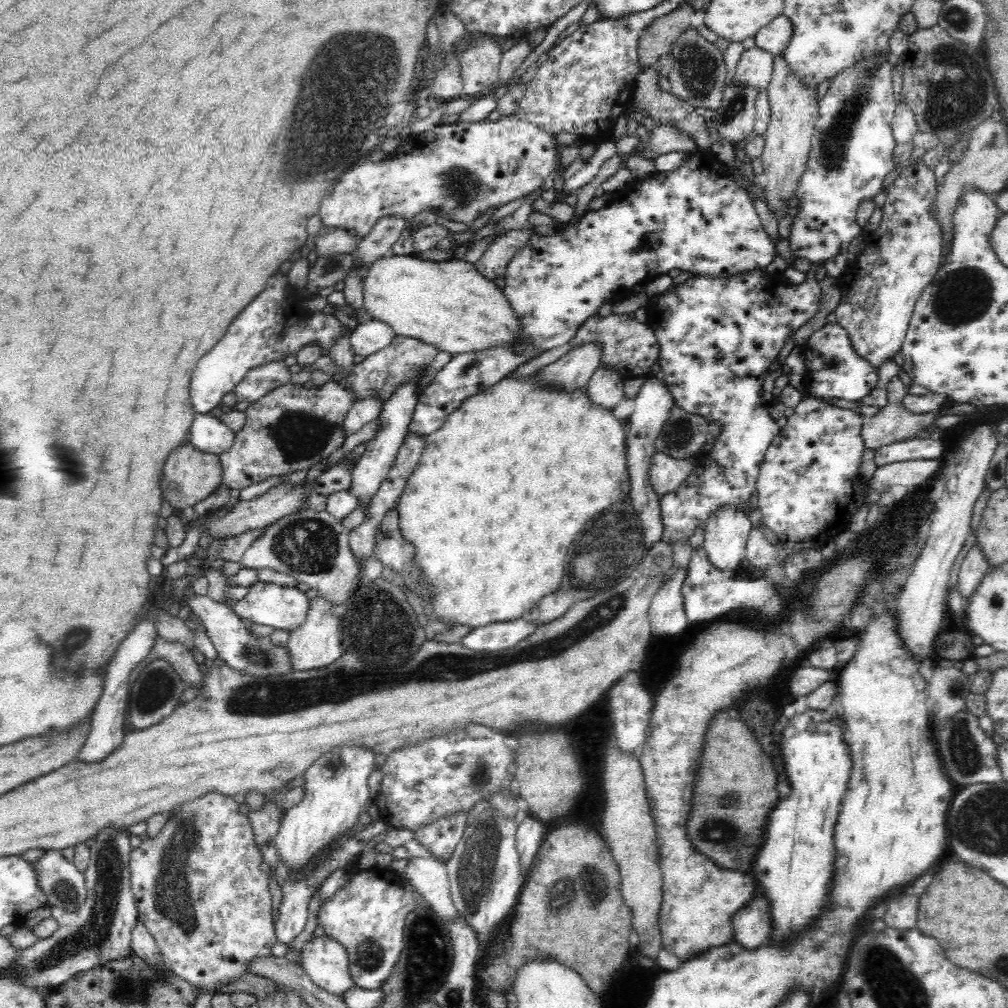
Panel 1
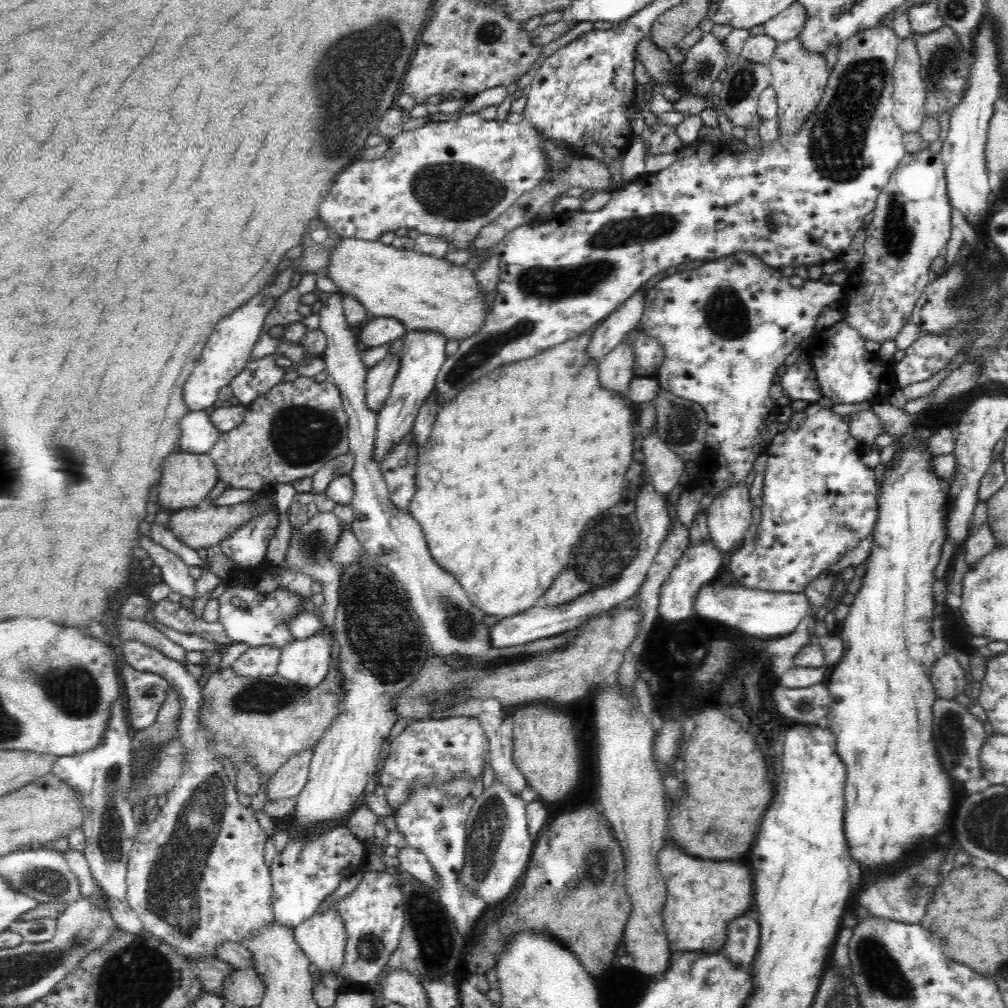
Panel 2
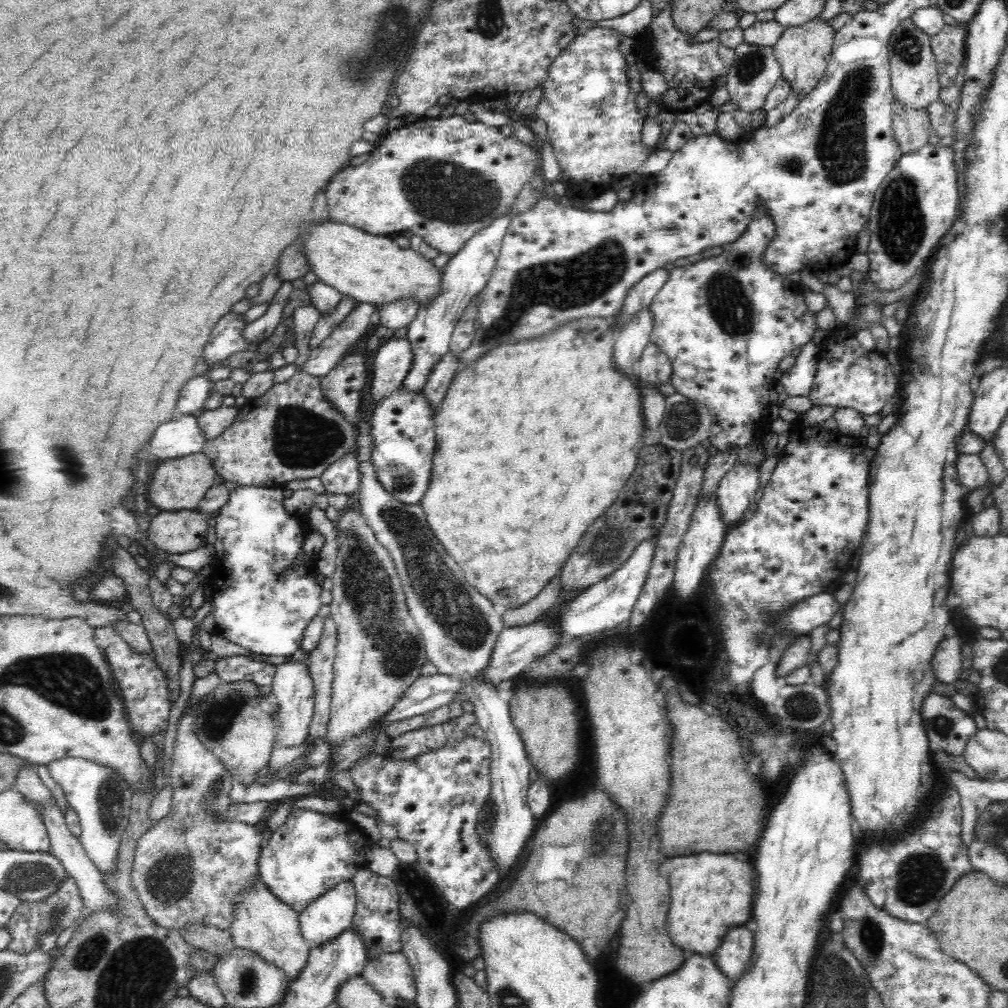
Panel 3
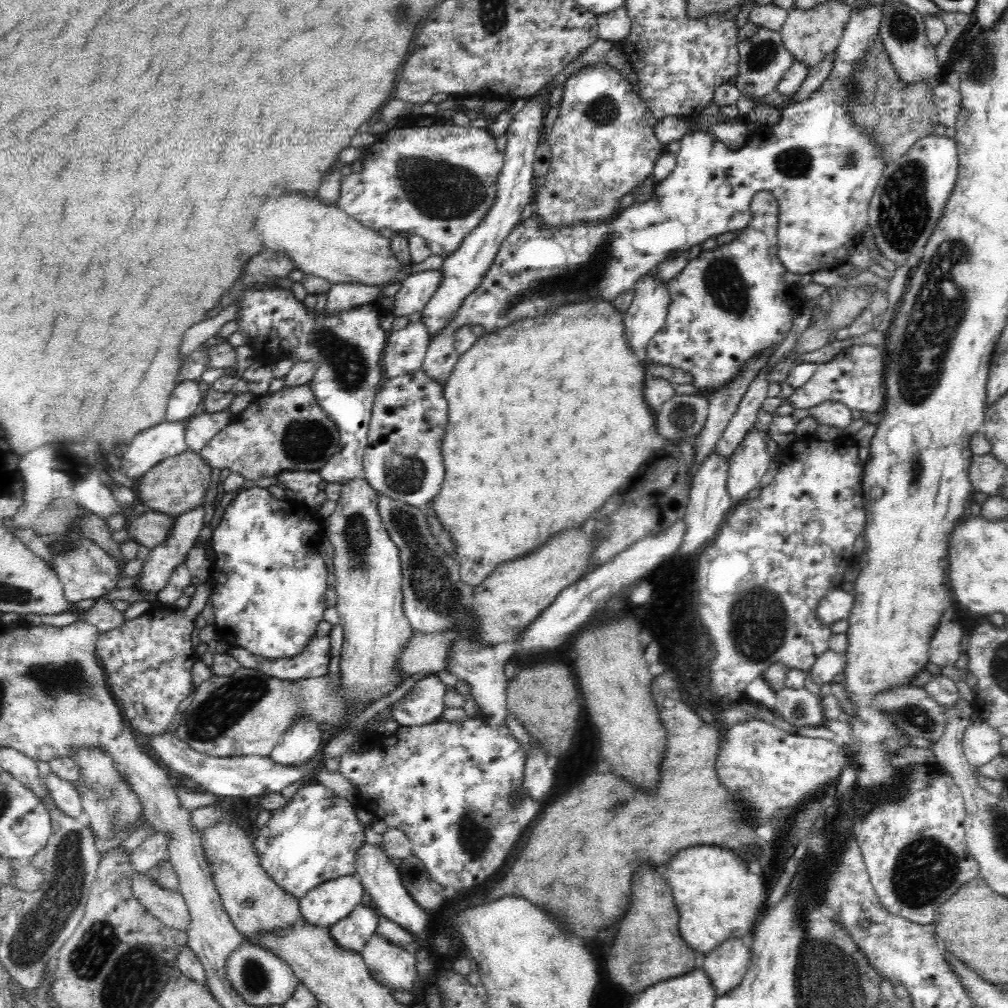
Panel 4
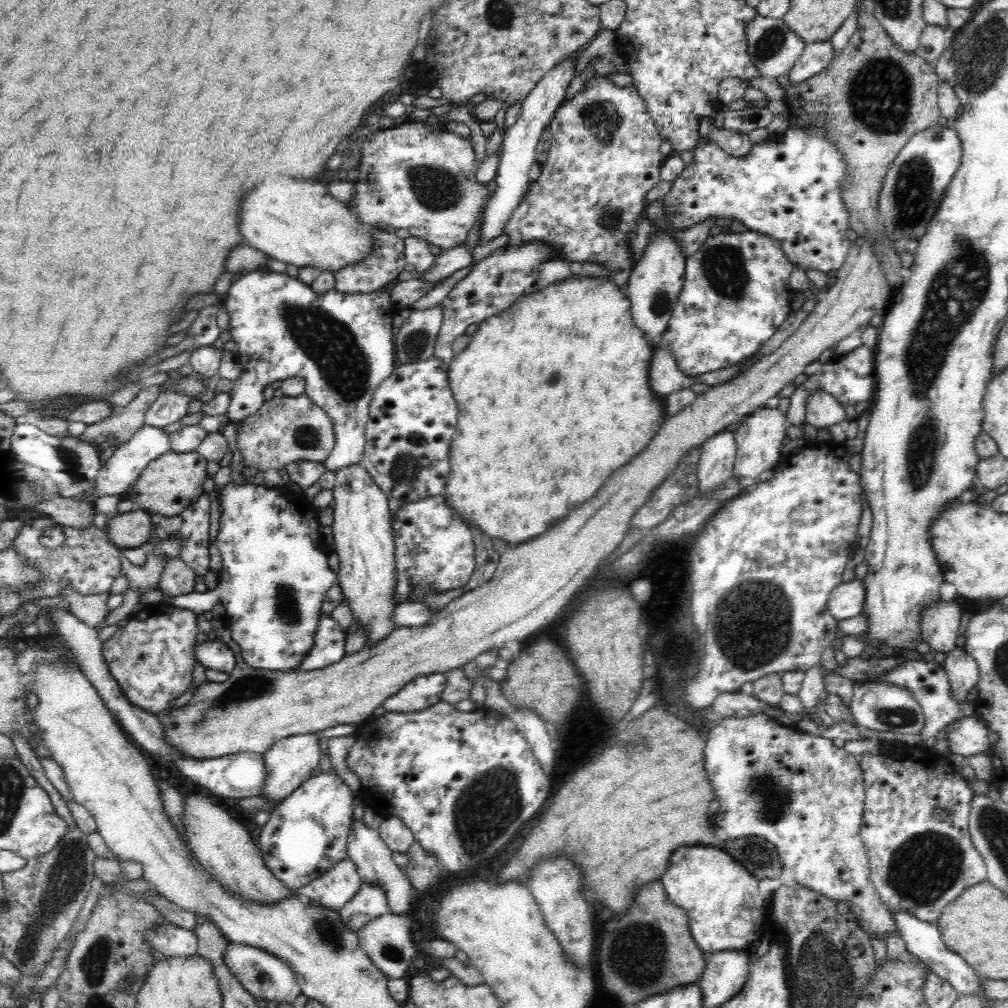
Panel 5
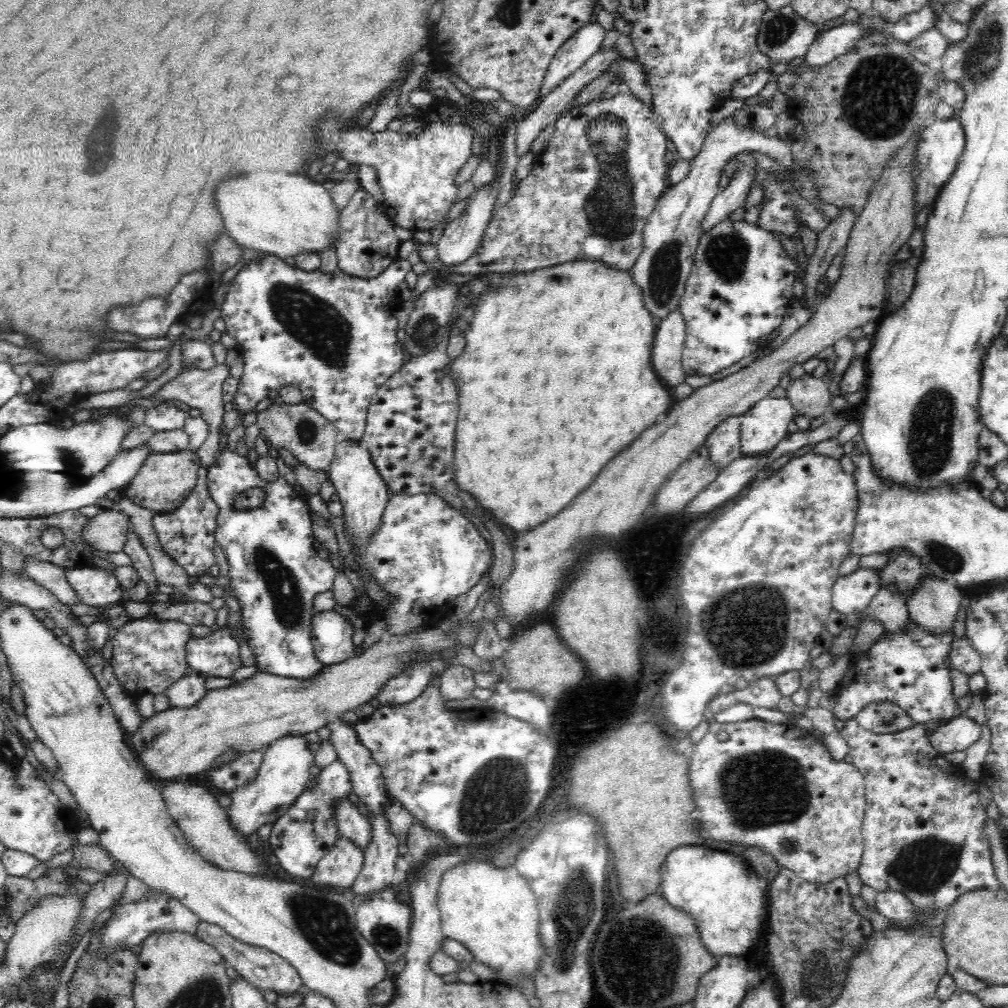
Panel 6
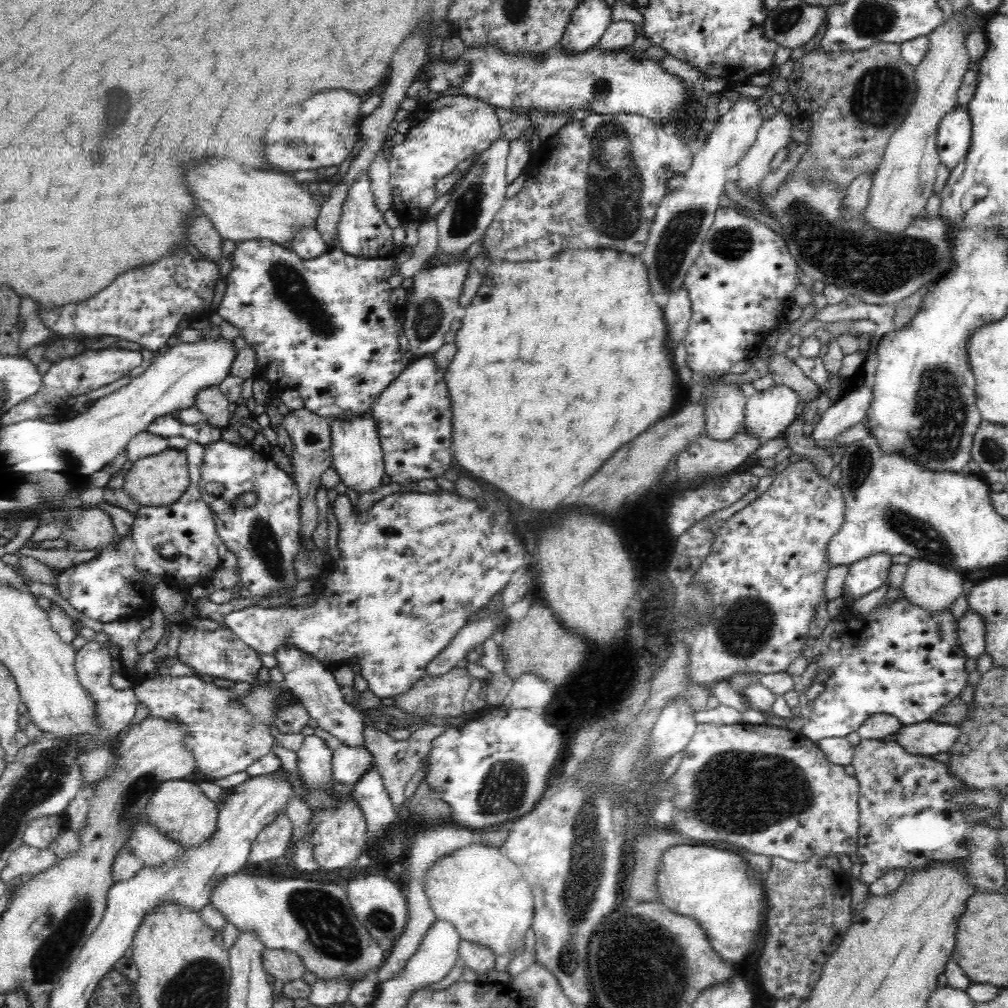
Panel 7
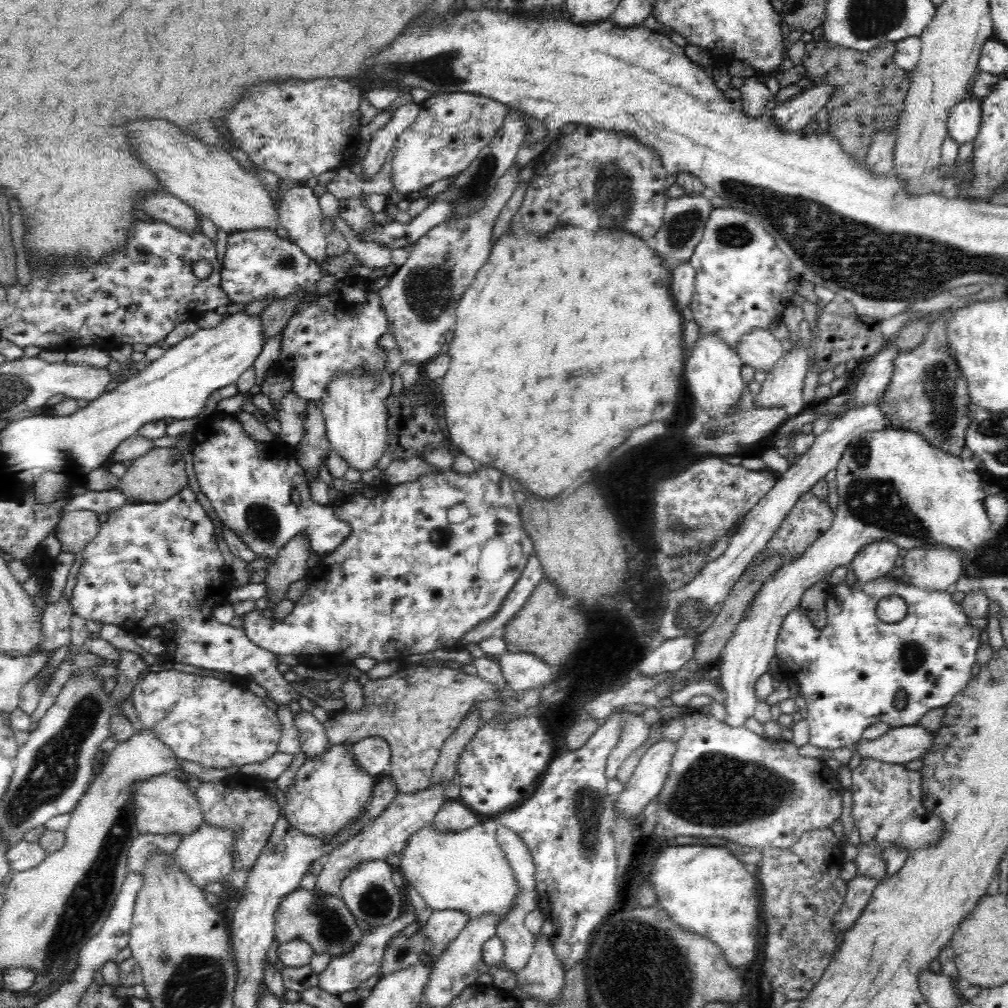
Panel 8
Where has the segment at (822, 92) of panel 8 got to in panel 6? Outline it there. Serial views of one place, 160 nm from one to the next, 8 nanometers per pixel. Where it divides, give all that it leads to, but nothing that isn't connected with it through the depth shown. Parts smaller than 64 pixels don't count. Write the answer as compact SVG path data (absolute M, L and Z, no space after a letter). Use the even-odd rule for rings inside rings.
M740 153L736 160L738 176L729 183L723 192L717 193L702 222L702 234L720 222L726 222L730 214L741 208L753 186L753 167L758 164L751 154Z

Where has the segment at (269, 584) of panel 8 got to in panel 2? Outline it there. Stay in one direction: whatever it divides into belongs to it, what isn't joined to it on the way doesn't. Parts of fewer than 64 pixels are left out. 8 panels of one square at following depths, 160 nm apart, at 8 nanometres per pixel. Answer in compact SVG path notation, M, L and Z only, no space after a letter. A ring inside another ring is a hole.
M299 376L292 382L277 384L251 402L244 422L234 430L222 433L208 453L215 462L219 480L228 483L231 489L251 488L261 493L273 493L277 484L312 476L326 462L348 451L348 415L338 387L329 379L318 383L313 377Z

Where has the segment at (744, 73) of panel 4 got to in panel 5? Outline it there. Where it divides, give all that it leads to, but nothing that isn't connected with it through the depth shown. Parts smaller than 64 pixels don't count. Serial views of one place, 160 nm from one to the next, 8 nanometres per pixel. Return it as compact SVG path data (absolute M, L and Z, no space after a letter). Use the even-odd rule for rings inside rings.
M758 14L746 22L744 39L746 39L746 50L750 55L750 61L758 69L760 77L778 78L787 74L805 48L804 41L790 31L783 20L764 18Z

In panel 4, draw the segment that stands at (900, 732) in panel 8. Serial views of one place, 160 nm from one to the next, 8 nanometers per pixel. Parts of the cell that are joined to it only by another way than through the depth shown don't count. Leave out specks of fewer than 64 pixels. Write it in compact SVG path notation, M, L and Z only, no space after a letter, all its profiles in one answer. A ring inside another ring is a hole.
M986 721L970 723L963 734L963 751L972 768L981 767L1001 755L1002 736Z

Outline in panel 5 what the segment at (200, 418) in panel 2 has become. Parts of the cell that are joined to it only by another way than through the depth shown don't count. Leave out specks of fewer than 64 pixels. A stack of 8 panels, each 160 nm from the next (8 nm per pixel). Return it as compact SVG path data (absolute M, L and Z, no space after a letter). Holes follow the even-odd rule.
M143 425L132 438L119 446L109 460L100 467L94 492L97 496L114 496L126 492L136 482L142 471L159 456L171 451L170 436L163 429Z

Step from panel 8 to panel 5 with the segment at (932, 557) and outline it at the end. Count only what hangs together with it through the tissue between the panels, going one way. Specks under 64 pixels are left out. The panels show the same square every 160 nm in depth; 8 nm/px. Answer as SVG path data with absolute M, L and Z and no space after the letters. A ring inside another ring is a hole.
M942 600L923 610L920 629L922 641L928 644L932 653L947 655L957 648L960 627L960 606L956 600L946 603Z

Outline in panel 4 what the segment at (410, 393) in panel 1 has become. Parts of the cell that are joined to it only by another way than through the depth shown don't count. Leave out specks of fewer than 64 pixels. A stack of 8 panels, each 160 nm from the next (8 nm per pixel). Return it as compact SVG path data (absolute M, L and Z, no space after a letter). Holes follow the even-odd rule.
M536 94L529 98L522 110L513 114L512 122L507 128L507 146L504 150L504 168L496 180L498 195L495 196L492 210L484 216L484 220L472 230L450 256L446 257L440 269L442 281L434 295L421 310L420 321L428 331L430 341L443 328L449 325L456 311L462 306L478 286L482 284L484 275L491 269L492 263L500 250L502 241L521 221L522 212L528 202L533 200L536 186L533 180L533 164L535 152L543 140L542 121L547 111L546 94Z

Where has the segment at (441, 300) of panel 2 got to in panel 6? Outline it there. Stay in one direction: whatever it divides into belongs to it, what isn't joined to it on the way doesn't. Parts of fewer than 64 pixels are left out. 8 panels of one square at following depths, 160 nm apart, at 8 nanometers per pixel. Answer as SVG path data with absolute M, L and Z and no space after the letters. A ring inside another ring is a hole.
M252 172L248 176L238 176L226 180L216 190L216 206L224 220L225 232L240 246L258 250L266 255L274 255L282 260L302 253L318 253L328 247L337 247L339 243L340 211L333 198L320 184L308 176L294 174L276 174L276 172Z

